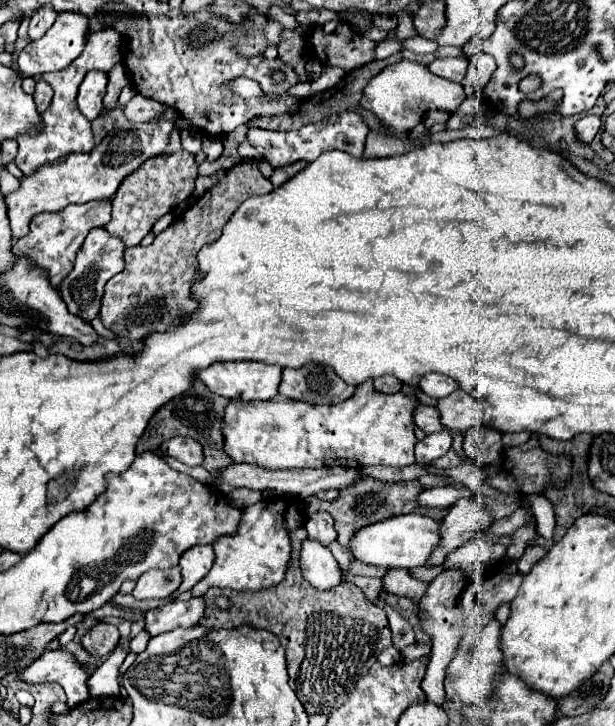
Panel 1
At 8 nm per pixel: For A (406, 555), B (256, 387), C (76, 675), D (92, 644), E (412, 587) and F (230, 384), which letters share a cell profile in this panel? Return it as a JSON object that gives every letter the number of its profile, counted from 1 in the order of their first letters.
{"A":1,"B":2,"C":3,"D":4,"E":5,"F":2}

